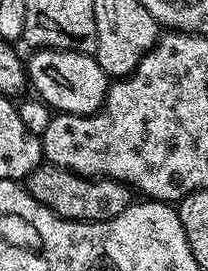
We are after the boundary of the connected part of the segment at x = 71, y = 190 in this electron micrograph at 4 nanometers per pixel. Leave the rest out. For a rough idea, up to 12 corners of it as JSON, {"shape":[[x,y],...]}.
{"shape":[[43,161],[26,191],[56,216],[103,222],[132,204],[111,178]]}

